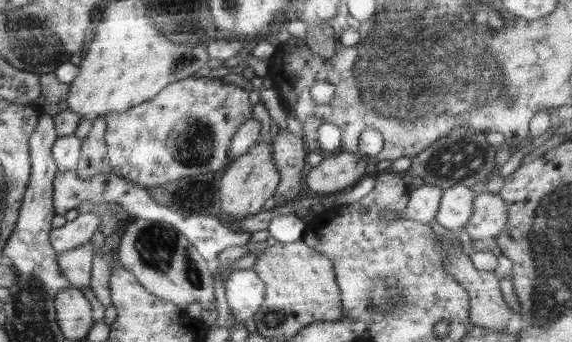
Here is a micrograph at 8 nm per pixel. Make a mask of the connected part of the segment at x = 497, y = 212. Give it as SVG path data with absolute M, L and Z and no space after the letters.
M482 191L472 203L472 214L465 223L470 239L494 240L505 225L508 211L500 194Z

